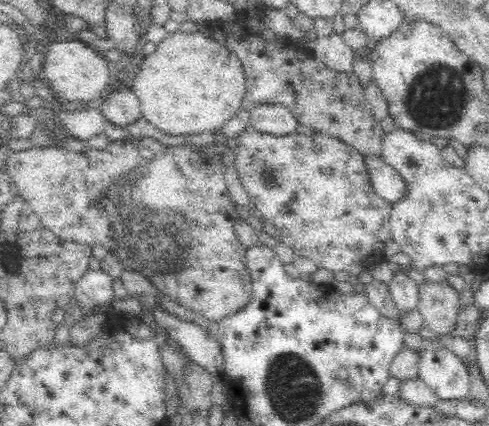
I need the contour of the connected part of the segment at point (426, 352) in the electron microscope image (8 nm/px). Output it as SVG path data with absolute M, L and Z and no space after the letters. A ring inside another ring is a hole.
M444 346L413 350L417 377L426 382L437 399L469 397L469 373L464 362Z

